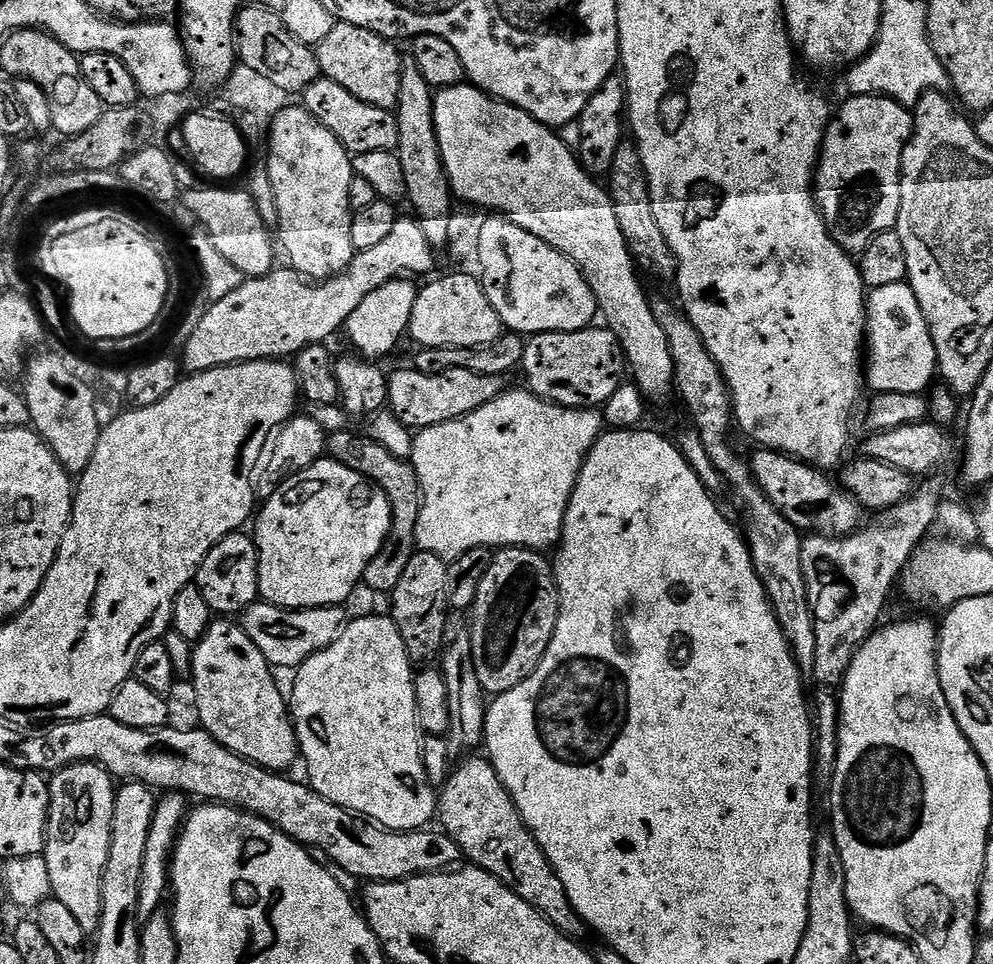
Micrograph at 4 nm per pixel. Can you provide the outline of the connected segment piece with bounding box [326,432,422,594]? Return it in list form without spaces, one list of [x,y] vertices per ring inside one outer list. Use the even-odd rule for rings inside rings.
[[[336,432],[333,436],[331,433],[326,440],[326,452],[331,459],[362,473],[388,496],[392,507],[392,529],[388,535],[390,547],[386,554],[375,556],[370,566],[366,566],[363,583],[369,584],[376,592],[391,594],[398,586],[398,578],[402,578],[402,573],[410,562],[416,542],[416,527],[422,499],[416,471],[407,459],[399,460],[386,445],[379,444],[376,440],[367,440],[364,436],[355,436],[352,432]]]

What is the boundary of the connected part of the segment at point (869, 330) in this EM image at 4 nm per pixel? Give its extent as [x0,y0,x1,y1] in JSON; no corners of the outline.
[866,282,938,394]

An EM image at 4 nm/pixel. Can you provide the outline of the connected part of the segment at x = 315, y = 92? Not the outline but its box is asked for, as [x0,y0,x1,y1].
[302,78,398,154]

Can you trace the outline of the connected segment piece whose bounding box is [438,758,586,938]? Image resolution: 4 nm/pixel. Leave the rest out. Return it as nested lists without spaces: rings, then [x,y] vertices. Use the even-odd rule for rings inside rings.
[[[487,759],[468,760],[451,769],[448,781],[438,792],[438,824],[445,834],[460,847],[461,853],[468,856],[477,868],[485,868],[494,878],[498,878],[518,898],[522,898],[538,914],[545,916],[559,932],[565,932],[570,937],[580,938],[586,932],[586,925],[580,915],[574,910],[570,898],[566,898],[566,890],[558,878],[556,871],[550,866],[546,854],[538,846],[538,842],[530,834],[528,827],[522,822],[518,810],[514,806],[511,794],[498,778],[494,766]]]

